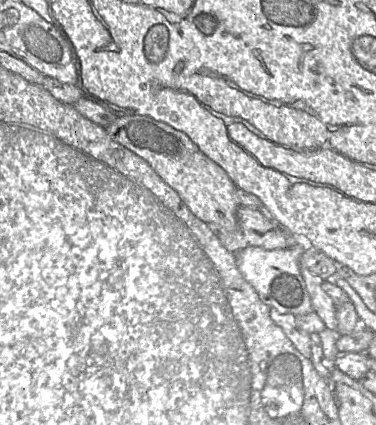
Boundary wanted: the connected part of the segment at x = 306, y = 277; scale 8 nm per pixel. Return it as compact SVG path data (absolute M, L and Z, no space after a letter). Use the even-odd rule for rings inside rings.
M300 266L300 271L311 298L313 311L322 319L328 329L336 331L336 309L332 298L322 288L323 279L312 274L304 266Z

